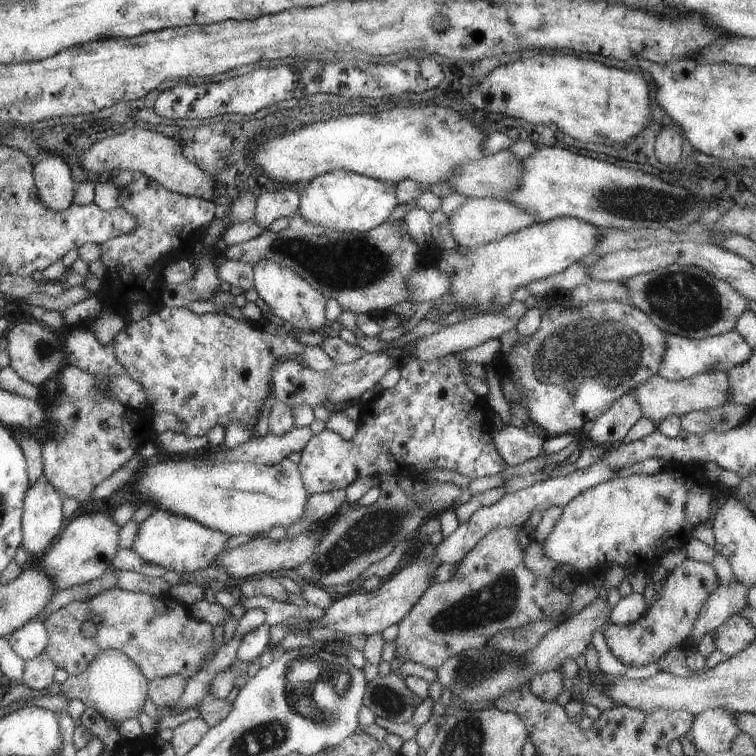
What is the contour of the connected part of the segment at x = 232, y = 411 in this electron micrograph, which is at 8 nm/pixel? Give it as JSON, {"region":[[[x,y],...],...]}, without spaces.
{"region":[[[164,306],[159,310],[159,312],[156,311],[156,314],[149,314],[147,317],[144,317],[139,321],[128,323],[120,332],[118,332],[118,334],[116,334],[116,336],[114,336],[110,345],[114,346],[115,357],[119,359],[125,367],[127,367],[127,376],[144,387],[148,404],[147,412],[151,415],[154,413],[172,413],[173,415],[176,415],[185,424],[185,430],[182,433],[189,437],[197,437],[207,434],[213,426],[216,426],[216,424],[218,424],[218,426],[222,426],[223,428],[226,428],[225,426],[228,426],[230,422],[234,421],[256,425],[259,417],[261,416],[258,415],[258,411],[262,408],[265,398],[270,392],[270,388],[273,387],[273,381],[271,380],[272,365],[278,361],[294,359],[298,362],[295,357],[299,356],[298,358],[303,357],[305,360],[305,362],[301,363],[302,366],[309,366],[315,371],[324,372],[332,370],[336,365],[338,365],[332,361],[331,355],[322,349],[322,347],[309,347],[304,343],[301,343],[295,338],[295,332],[292,332],[292,330],[289,330],[287,334],[273,336],[265,333],[262,329],[258,330],[258,328],[252,327],[251,322],[248,325],[246,322],[234,320],[233,318],[220,313],[204,313],[197,315],[193,311],[190,311],[188,307]]]}

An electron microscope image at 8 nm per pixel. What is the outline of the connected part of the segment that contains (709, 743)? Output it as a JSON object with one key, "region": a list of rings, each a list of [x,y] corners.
{"region":[[[723,706],[697,714],[691,728],[695,747],[706,755],[730,750],[731,742],[742,733],[738,713]]]}

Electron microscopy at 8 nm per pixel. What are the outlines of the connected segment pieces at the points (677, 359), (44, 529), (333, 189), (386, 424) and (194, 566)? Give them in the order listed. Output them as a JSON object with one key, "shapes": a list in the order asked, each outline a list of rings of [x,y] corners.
{"shapes":[[[[735,328],[727,333],[703,339],[681,337],[675,334],[667,334],[667,337],[667,348],[658,375],[669,381],[682,381],[694,377],[695,374],[707,373],[708,371],[728,372],[736,365],[742,365],[754,353],[754,348]]],[[[42,474],[24,501],[24,548],[32,555],[44,552],[64,526],[62,496]]],[[[338,169],[314,177],[300,191],[300,198],[302,200],[299,202],[299,209],[295,212],[296,215],[302,215],[308,222],[313,222],[330,230],[351,233],[369,231],[384,223],[384,220],[392,214],[394,206],[398,204],[396,196],[394,196],[394,184],[388,184],[386,181],[346,169]]],[[[452,353],[443,359],[421,361],[408,358],[400,364],[398,383],[361,405],[361,420],[357,433],[349,440],[334,437],[326,427],[314,435],[302,450],[299,463],[308,494],[320,494],[334,489],[346,488],[353,480],[379,474],[391,474],[399,481],[416,479],[431,470],[452,470],[469,478],[482,478],[499,474],[507,464],[499,453],[493,438],[492,408],[487,399],[475,396],[464,383],[466,364]]],[[[155,508],[153,513],[140,523],[140,530],[132,550],[137,552],[146,562],[162,566],[167,571],[174,570],[178,574],[198,573],[199,570],[216,564],[216,557],[223,553],[224,544],[229,537],[196,519],[175,515],[166,509]]]]}

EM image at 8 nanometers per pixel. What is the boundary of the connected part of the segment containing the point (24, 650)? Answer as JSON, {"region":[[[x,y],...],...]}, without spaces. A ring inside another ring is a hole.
{"region":[[[34,618],[16,629],[14,633],[9,634],[7,639],[14,652],[27,661],[45,652],[50,635],[47,633],[44,620]]]}

